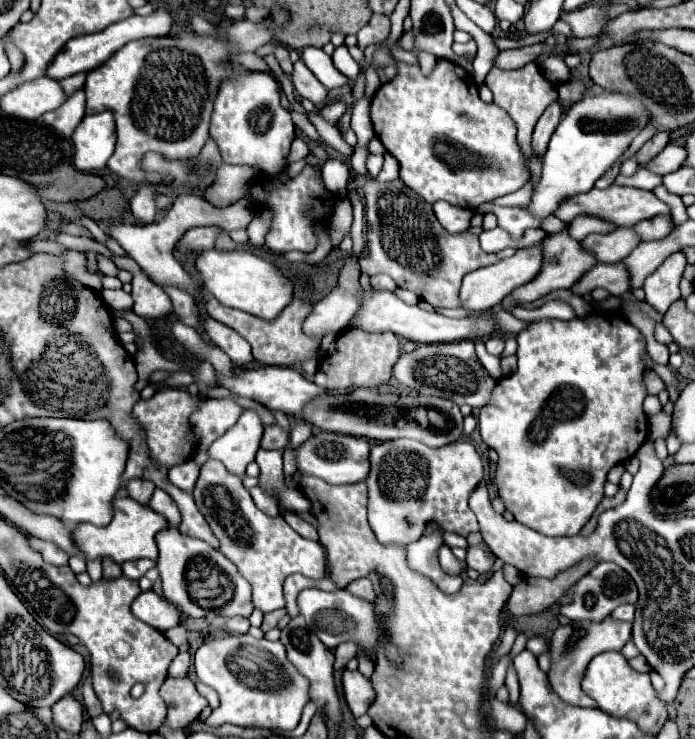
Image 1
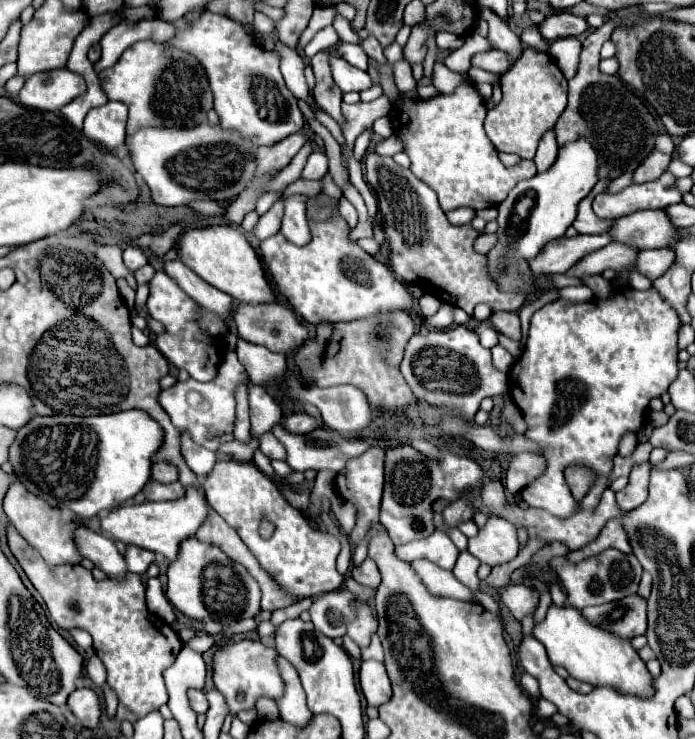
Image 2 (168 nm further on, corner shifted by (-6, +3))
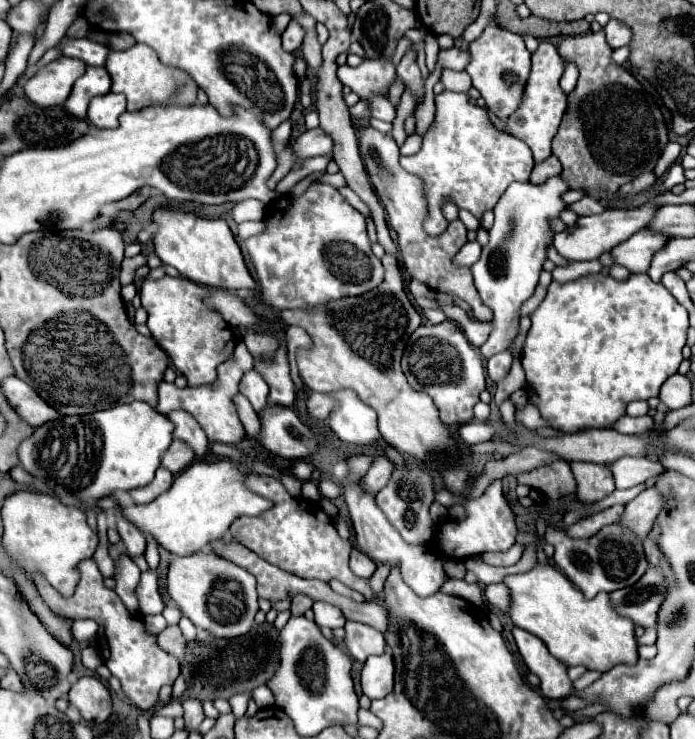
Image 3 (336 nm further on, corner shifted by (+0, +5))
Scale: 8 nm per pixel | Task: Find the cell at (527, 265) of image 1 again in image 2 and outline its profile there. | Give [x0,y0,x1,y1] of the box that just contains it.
[530,234,612,276]

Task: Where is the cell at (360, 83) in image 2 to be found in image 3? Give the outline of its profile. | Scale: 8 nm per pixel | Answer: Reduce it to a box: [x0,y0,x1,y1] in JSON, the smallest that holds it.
[338,60,396,122]

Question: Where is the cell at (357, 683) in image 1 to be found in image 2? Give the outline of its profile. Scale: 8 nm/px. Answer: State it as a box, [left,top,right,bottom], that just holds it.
[360,662,392,706]

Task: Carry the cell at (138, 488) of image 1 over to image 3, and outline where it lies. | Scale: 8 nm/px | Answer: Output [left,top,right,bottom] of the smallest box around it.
[162,438,196,474]

